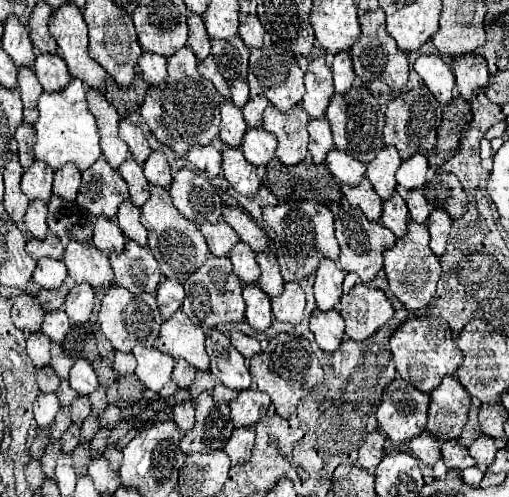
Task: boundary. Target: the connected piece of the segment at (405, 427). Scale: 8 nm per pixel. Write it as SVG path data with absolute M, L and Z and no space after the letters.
M396 378L386 388L376 420L394 446L400 446L426 432L428 398L428 394L416 390L402 378Z

